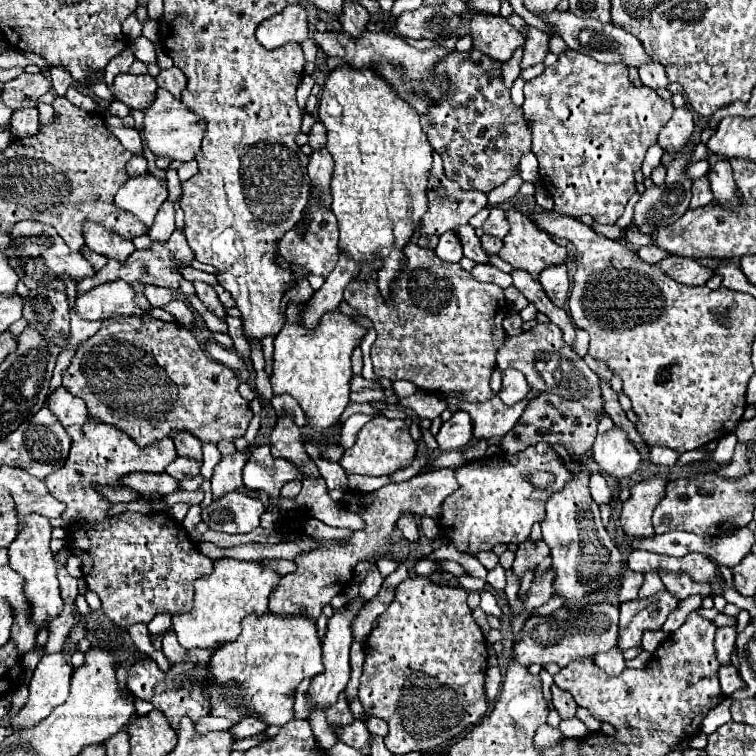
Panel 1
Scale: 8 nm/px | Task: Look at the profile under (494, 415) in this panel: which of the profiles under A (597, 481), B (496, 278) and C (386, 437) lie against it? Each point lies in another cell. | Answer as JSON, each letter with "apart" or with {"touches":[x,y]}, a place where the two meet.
{"A":"apart","B":"apart","C":"apart"}

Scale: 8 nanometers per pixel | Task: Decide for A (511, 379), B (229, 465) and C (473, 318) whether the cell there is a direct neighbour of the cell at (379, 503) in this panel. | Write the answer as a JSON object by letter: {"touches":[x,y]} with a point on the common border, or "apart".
{"A":"apart","B":"apart","C":"apart"}

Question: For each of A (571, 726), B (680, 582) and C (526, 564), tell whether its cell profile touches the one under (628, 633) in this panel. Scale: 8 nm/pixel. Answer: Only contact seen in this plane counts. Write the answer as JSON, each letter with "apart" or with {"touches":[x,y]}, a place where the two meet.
{"A":"apart","B":{"touches":[673,595]},"C":"apart"}

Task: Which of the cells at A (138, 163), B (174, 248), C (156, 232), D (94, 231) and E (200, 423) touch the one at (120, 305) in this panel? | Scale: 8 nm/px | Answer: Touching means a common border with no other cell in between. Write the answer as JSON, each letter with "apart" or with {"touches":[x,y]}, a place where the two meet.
{"A":"apart","B":{"touches":[104,283]},"C":"apart","D":"apart","E":{"touches":[124,316]}}

